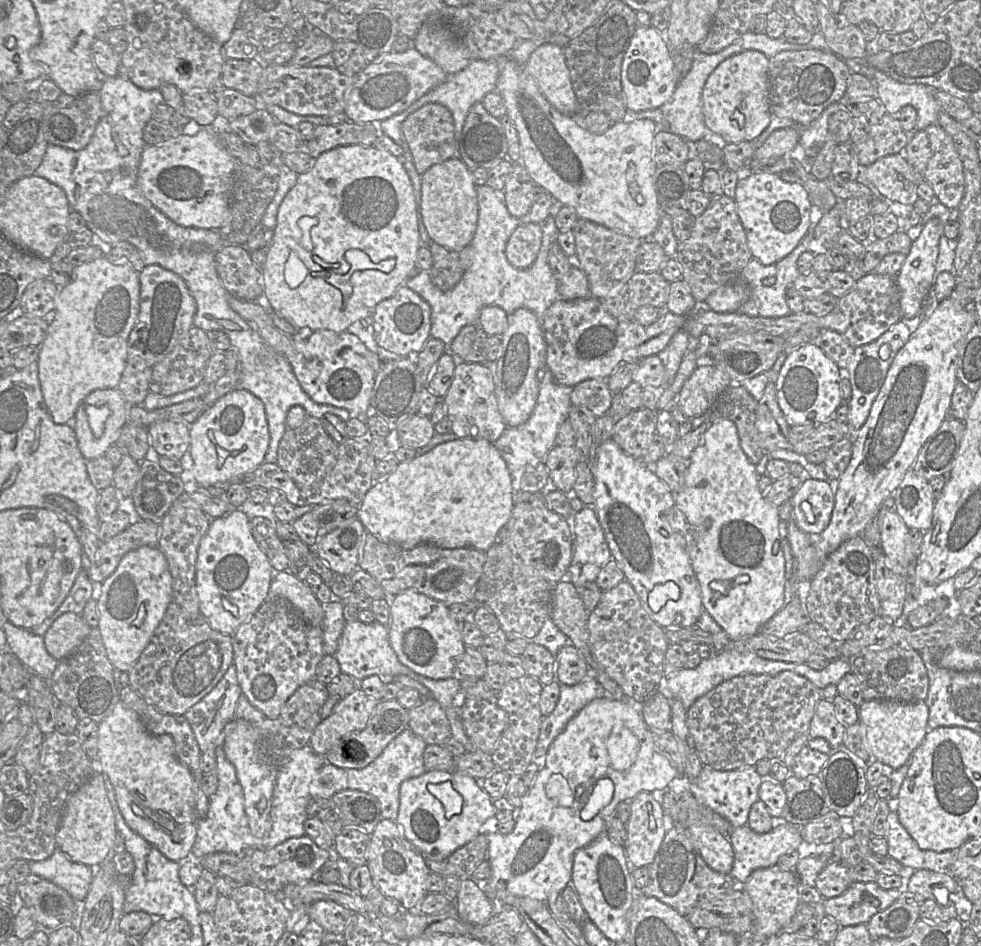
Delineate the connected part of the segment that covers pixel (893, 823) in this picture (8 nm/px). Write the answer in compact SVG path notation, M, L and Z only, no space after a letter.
M894 806L887 817L887 854L901 863L908 872L927 869L948 872L955 862L959 849L937 852L921 849L899 821Z

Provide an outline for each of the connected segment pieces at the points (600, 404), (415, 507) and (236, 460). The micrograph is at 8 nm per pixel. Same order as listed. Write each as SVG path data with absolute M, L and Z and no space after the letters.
M588 379L573 387L570 401L573 406L585 407L599 418L609 413L612 395L605 381Z
M456 438L399 463L386 479L372 485L358 507L357 517L378 539L404 549L426 543L441 548L470 547L486 552L511 516L515 493L507 464L493 443L484 439Z
M241 387L232 390L191 424L189 451L197 483L215 485L255 469L265 461L269 441L269 426L263 402Z

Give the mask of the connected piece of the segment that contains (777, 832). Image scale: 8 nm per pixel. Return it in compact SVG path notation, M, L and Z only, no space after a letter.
M782 817L776 819L776 825L770 832L764 834L754 832L748 825L733 827L729 835L734 852L734 863L730 874L737 884L745 883L754 870L777 865L783 855L797 852L803 841L801 828L788 823Z

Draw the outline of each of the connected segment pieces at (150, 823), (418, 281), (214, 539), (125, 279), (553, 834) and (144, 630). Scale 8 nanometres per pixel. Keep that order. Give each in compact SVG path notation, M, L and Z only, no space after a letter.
M119 700L110 715L98 723L97 769L109 777L120 812L134 832L174 862L191 857L198 823L195 781L190 770L178 759L170 735L151 734L139 715Z
M487 184L476 186L478 200L478 220L473 239L472 262L458 284L451 290L443 291L436 287L430 271L422 270L416 276L409 277L406 285L420 295L431 309L431 336L442 340L447 346L460 330L469 324L478 322L485 306L498 306L507 315L519 308L525 308L535 314L542 325L548 308L559 298L559 281L552 274L548 264L551 245L557 241L559 230L555 218L549 216L542 224L542 240L538 255L527 269L513 267L506 257L506 244L521 220L511 215L506 207L504 191L496 191Z
M235 509L222 517L212 519L199 544L195 564L195 586L201 616L214 630L233 636L237 628L246 622L266 600L273 572L274 569L267 556L252 536L250 519L242 510Z
M102 256L77 266L69 282L59 288L55 318L40 345L39 382L46 407L56 424L67 424L80 403L93 391L116 389L128 362L128 338L140 310L139 273L128 264L114 264Z
M607 696L597 698L581 709L556 737L545 756L544 766L522 799L512 832L487 835L492 875L485 884L485 890L491 898L497 900L496 891L506 891L547 902L550 894L562 892L572 880L574 854L605 833L606 820L620 802L633 800L642 791L653 794L665 791L669 783L680 775L656 750L653 732L644 723L641 711L642 704L634 700L621 701Z
M142 546L123 556L116 570L104 580L98 599L98 629L113 667L128 673L147 646L173 601L172 576L158 547Z

